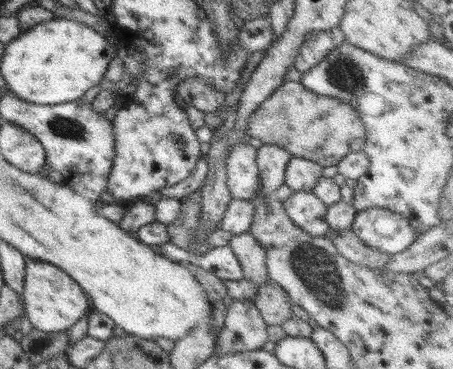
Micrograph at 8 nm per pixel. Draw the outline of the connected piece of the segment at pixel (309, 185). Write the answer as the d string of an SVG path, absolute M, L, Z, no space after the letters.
M293 156L285 170L285 185L293 192L312 191L322 176L322 166L304 157Z

